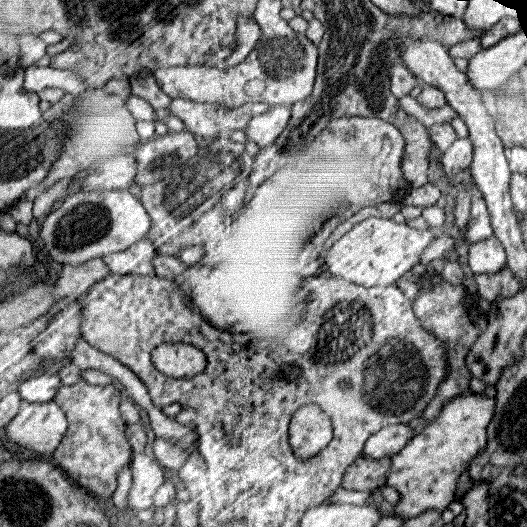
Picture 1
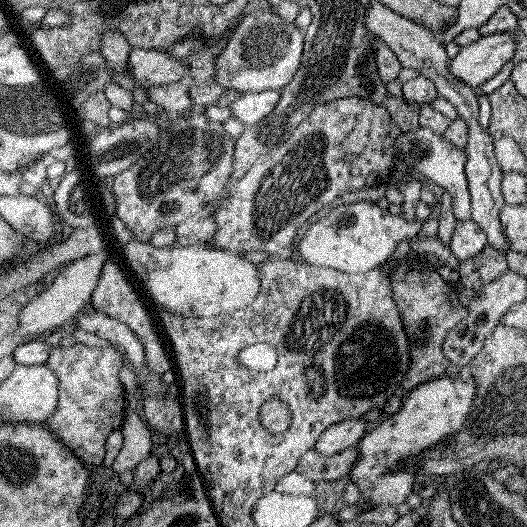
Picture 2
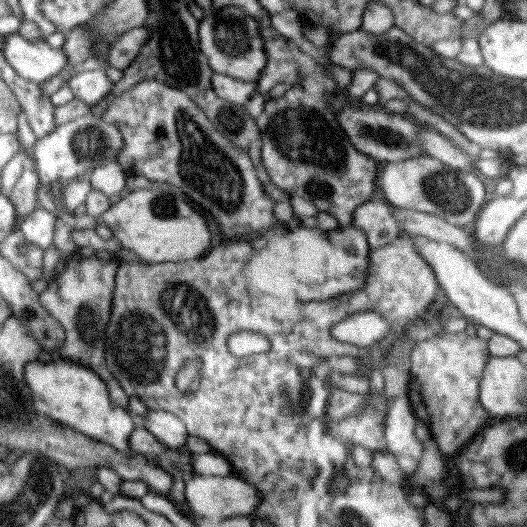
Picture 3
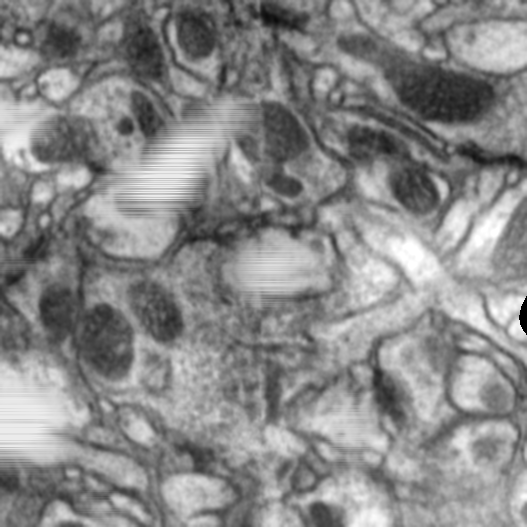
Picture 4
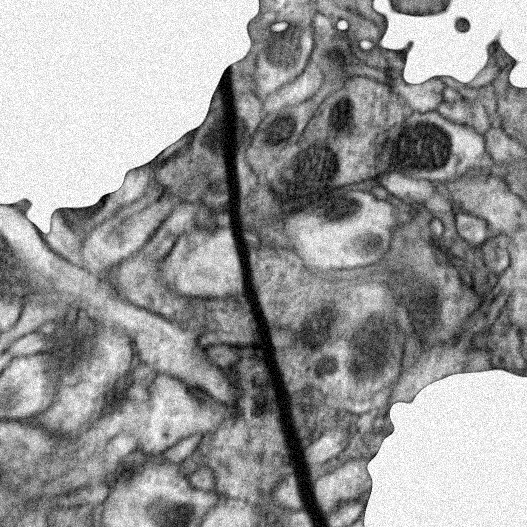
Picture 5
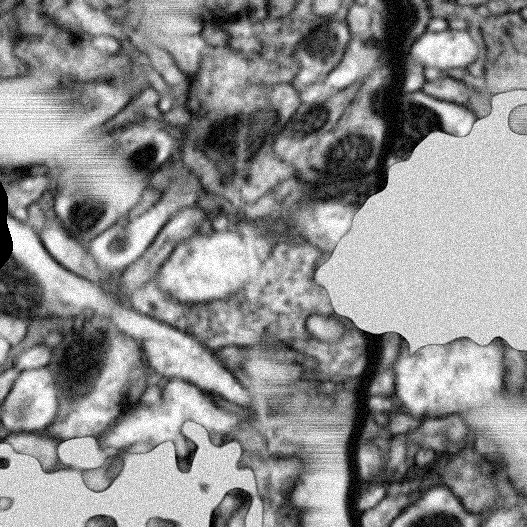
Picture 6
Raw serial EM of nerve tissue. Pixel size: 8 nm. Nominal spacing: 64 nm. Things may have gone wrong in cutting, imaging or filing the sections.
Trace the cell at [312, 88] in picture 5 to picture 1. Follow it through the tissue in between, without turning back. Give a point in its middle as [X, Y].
[265, 129]

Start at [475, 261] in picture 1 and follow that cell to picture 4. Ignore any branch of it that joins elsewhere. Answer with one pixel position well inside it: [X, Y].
[9, 221]

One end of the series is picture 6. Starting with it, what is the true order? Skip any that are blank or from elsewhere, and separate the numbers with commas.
6, 5, 4, 3, 2, 1

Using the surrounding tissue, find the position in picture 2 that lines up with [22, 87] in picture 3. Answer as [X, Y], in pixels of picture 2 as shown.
[485, 93]

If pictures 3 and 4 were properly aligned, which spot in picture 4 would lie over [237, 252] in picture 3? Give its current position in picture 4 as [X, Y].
[203, 248]

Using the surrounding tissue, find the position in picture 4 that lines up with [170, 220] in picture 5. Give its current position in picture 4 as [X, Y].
[337, 220]

